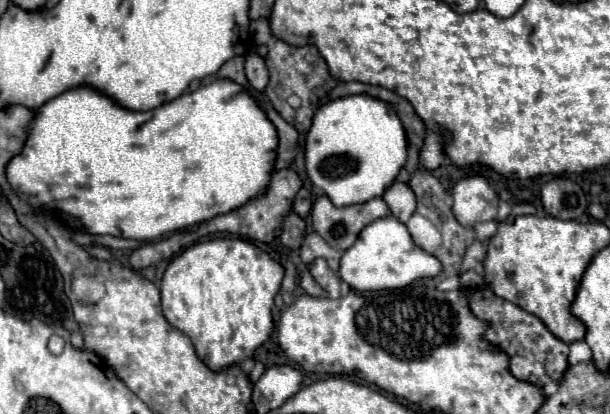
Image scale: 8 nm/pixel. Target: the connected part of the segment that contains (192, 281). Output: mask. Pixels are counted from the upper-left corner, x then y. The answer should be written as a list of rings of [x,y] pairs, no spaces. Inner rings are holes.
[[[216,237],[197,242],[178,254],[162,276],[162,312],[164,318],[180,332],[192,338],[196,354],[214,372],[220,372],[240,360],[252,358],[254,352],[270,338],[275,330],[272,316],[274,296],[280,290],[284,270],[266,252],[240,237]]]

